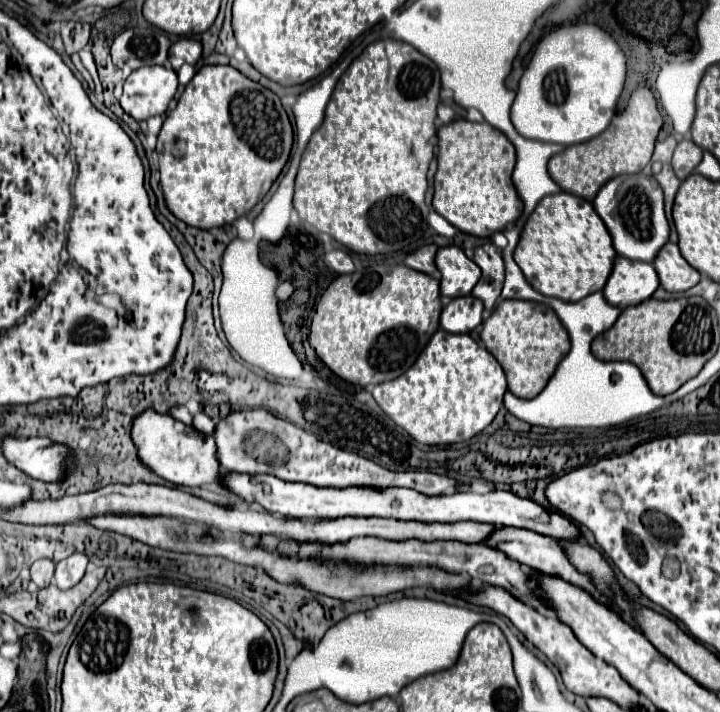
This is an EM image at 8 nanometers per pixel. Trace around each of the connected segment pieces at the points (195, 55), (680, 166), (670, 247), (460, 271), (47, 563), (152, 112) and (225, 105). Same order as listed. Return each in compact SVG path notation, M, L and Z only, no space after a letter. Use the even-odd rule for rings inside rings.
M182 38L170 46L168 62L174 70L178 70L182 64L196 64L202 54L202 44L192 38Z
M692 140L678 142L678 146L674 150L674 156L672 156L674 174L680 180L686 180L694 172L694 168L702 162L702 154L704 154L704 150L700 146L696 146Z
M668 242L656 256L654 268L660 278L660 286L668 292L684 292L698 284L700 274L680 254L678 246Z
M458 246L440 248L436 268L442 274L440 292L450 298L470 294L480 278L480 268Z
M36 560L32 564L30 572L32 572L32 582L38 588L46 588L46 586L50 586L52 576L54 576L54 562L52 560Z
M146 66L134 70L124 82L120 106L134 120L162 114L178 90L176 72L168 66Z
M202 66L182 92L176 108L166 116L158 134L160 184L170 212L190 226L210 230L232 224L266 196L282 172L292 148L292 126L280 98L252 82L232 66Z

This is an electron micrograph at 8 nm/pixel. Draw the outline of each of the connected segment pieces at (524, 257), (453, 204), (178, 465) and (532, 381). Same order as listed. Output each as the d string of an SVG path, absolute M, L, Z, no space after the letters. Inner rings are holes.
M568 192L550 194L540 200L526 220L514 250L514 260L532 288L544 296L562 298L566 302L578 302L584 296L602 290L612 272L614 258L612 238L592 202Z
M452 120L438 128L438 170L434 176L434 210L458 230L490 238L522 214L522 202L512 184L516 152L512 142L486 122Z
M146 410L132 428L132 440L138 444L138 456L140 460L156 472L160 478L182 484L182 486L204 486L204 484L216 484L222 486L224 474L220 472L220 460L218 460L218 448L214 438L194 430L192 426L186 426L178 420L174 420L170 414L158 414L154 410Z
M500 300L492 316L484 320L480 338L504 368L508 390L518 398L538 396L538 392L542 392L542 388L554 374L558 362L570 350L568 332L560 324L554 310L546 304L528 300Z

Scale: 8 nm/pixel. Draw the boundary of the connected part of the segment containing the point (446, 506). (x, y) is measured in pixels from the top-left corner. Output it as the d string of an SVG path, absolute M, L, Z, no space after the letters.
M226 474L226 488L240 494L248 504L260 504L264 510L300 518L300 520L332 520L342 516L364 516L364 518L396 518L396 520L418 520L418 522L484 522L496 526L526 528L550 538L572 540L580 538L578 526L558 512L546 510L528 498L520 498L512 492L454 492L448 496L426 496L408 488L372 488L372 486L352 486L352 488L318 488L312 484L290 484L278 480L270 474Z

